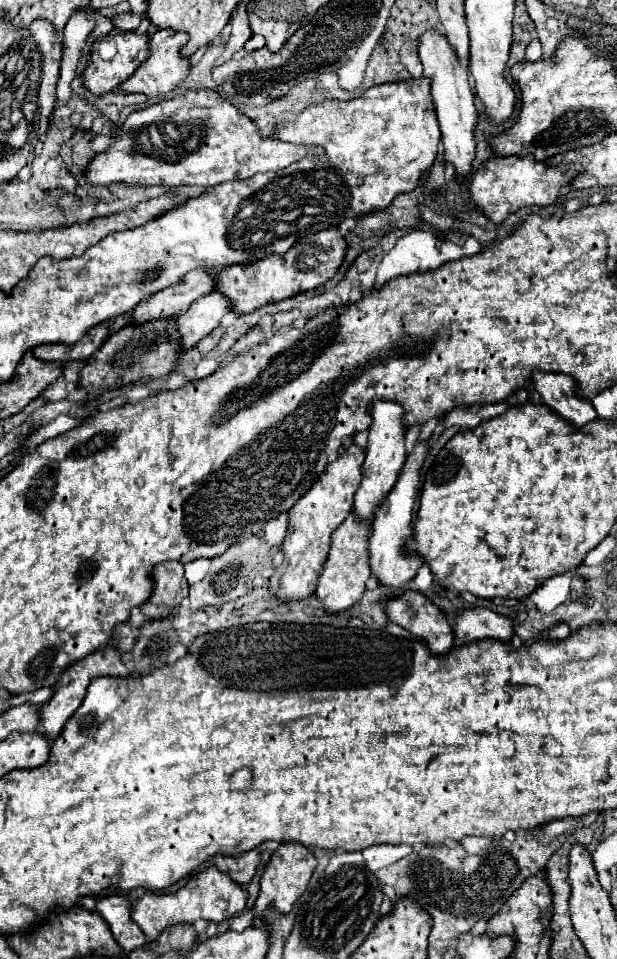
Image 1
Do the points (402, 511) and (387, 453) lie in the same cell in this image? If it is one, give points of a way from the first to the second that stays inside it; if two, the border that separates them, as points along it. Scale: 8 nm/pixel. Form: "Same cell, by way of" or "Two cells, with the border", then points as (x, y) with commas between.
Two cells, with the border (371, 521), (373, 521), (375, 513), (382, 505), (382, 502), (384, 502), (392, 488), (396, 485), (406, 463), (407, 455)

